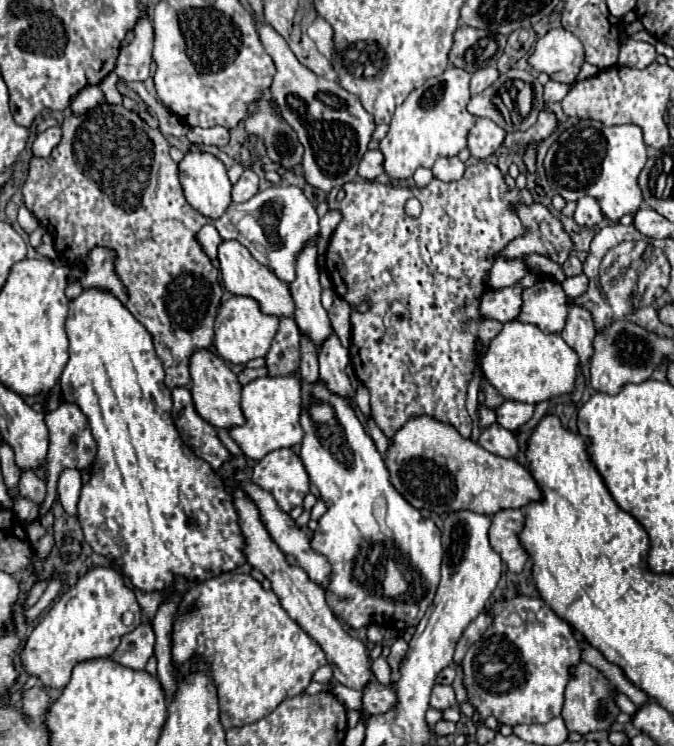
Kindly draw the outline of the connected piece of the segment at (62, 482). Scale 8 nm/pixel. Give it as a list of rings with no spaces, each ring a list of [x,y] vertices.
[[[62,470],[58,478],[58,498],[68,514],[76,514],[76,504],[80,496],[82,480],[80,480],[80,470]]]

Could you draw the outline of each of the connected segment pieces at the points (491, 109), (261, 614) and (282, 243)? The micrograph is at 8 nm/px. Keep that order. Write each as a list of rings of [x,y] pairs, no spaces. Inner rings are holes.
[[[508,70],[506,74],[502,74],[490,88],[486,88],[484,92],[480,92],[480,94],[476,94],[476,96],[472,96],[472,100],[470,100],[470,104],[468,104],[468,112],[470,114],[474,114],[474,116],[484,116],[484,118],[490,118],[490,120],[494,120],[500,128],[504,128],[506,132],[524,132],[524,130],[528,130],[534,122],[536,122],[536,118],[538,118],[538,112],[540,110],[544,110],[544,100],[542,100],[542,90],[544,90],[544,86],[528,72],[528,70]],[[514,80],[522,80],[522,82],[528,82],[528,84],[532,84],[532,90],[534,90],[534,94],[536,94],[536,106],[532,106],[532,112],[526,116],[526,118],[522,118],[520,116],[520,110],[518,110],[518,90],[514,88]]]
[[[226,572],[218,578],[202,582],[184,594],[172,630],[172,658],[186,670],[192,654],[202,656],[210,664],[210,676],[218,686],[220,696],[220,722],[228,730],[232,726],[244,726],[268,716],[284,698],[302,694],[312,682],[314,672],[326,664],[322,648],[286,614],[280,606],[278,596],[272,590],[264,590],[250,574]],[[194,606],[194,612],[184,614],[186,608]]]
[[[276,184],[270,186],[248,202],[230,204],[230,208],[212,222],[224,240],[238,240],[246,246],[252,256],[262,262],[272,274],[284,282],[292,282],[296,274],[298,254],[318,236],[318,214],[314,204],[304,196],[298,186]]]

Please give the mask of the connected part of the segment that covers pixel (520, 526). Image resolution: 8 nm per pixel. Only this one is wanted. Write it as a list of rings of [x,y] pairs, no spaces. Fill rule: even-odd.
[[[502,510],[492,516],[490,528],[490,544],[506,562],[508,570],[520,574],[530,560],[530,554],[520,542],[520,532],[524,530],[524,510]]]

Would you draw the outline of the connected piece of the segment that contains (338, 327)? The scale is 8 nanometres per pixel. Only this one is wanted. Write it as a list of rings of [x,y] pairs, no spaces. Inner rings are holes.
[[[334,296],[334,306],[332,306],[332,328],[338,334],[340,342],[344,348],[350,346],[350,312],[352,308],[338,296]]]

